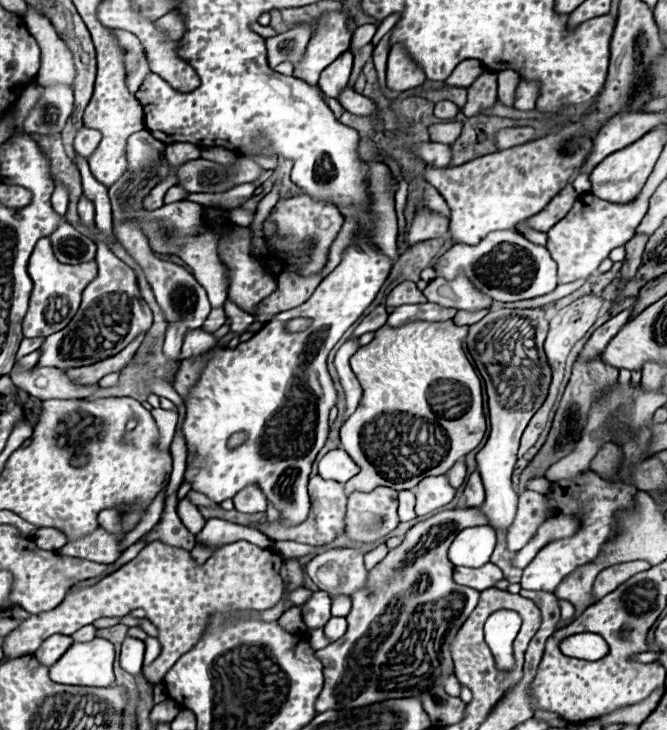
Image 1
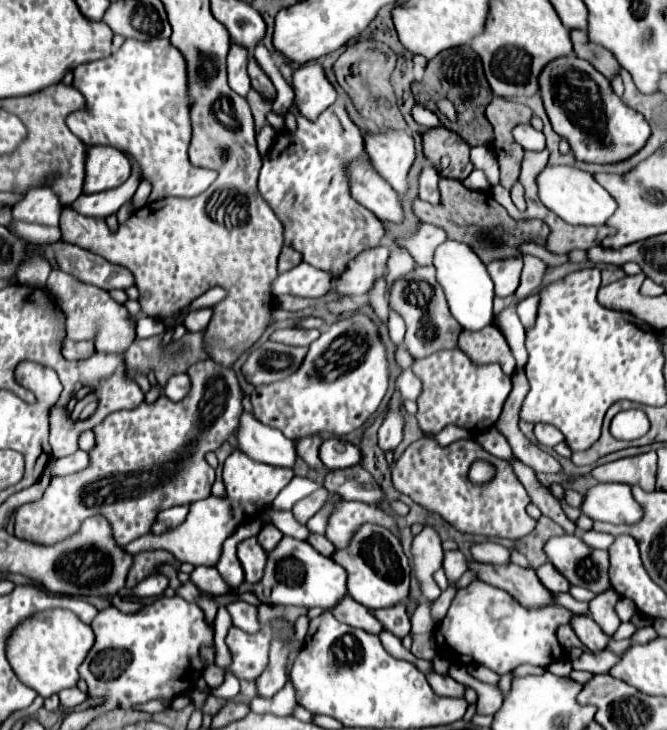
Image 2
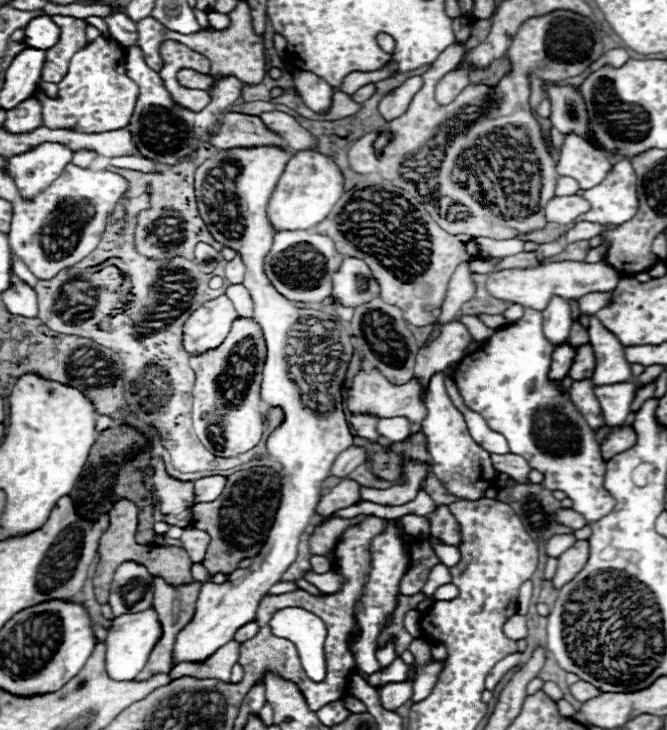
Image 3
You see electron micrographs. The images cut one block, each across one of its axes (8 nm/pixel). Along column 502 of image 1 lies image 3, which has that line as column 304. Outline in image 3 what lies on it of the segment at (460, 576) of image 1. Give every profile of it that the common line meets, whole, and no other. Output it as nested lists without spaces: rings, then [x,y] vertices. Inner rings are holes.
[[[330,562],[330,564],[332,564],[330,572],[326,572],[326,574],[314,574],[314,572],[310,572],[308,580],[298,580],[296,582],[298,588],[302,588],[302,590],[306,590],[310,594],[316,594],[316,596],[326,596],[326,594],[340,592],[342,586],[344,586],[344,576],[338,572],[336,562]]]

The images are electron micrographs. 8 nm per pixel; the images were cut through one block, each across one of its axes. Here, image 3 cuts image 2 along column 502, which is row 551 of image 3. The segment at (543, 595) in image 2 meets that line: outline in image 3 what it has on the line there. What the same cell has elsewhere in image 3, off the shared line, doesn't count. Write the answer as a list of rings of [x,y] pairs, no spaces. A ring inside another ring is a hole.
[[[578,540],[576,546],[568,548],[564,554],[560,554],[558,556],[558,570],[552,578],[554,588],[560,590],[564,584],[568,584],[584,568],[584,564],[588,562],[588,556],[590,556],[588,540]]]

